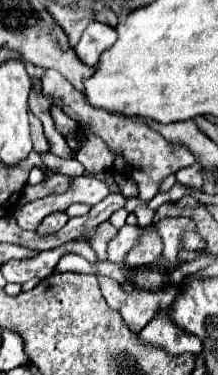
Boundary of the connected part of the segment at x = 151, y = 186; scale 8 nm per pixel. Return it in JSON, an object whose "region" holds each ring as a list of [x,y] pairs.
{"region":[[[45,70],[42,77],[42,92],[53,100],[53,106],[55,106],[55,100],[61,100],[63,102],[61,110],[65,114],[71,114],[71,118],[85,122],[91,128],[91,132],[109,146],[109,150],[115,154],[113,168],[137,182],[141,200],[151,200],[159,192],[163,178],[167,178],[169,174],[175,174],[177,170],[187,168],[195,162],[193,154],[185,146],[173,146],[173,144],[165,142],[165,138],[161,134],[157,134],[155,130],[151,130],[147,124],[141,124],[141,122],[135,122],[129,118],[121,118],[119,114],[107,114],[107,110],[99,110],[99,108],[87,104],[85,96],[81,92],[77,92],[69,84],[69,80],[63,78],[56,70]]]}

